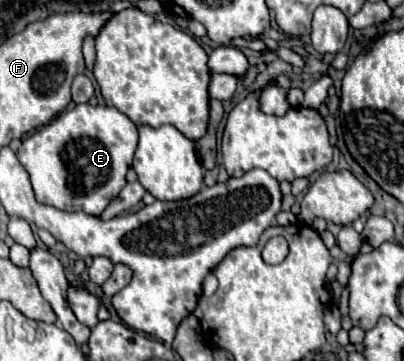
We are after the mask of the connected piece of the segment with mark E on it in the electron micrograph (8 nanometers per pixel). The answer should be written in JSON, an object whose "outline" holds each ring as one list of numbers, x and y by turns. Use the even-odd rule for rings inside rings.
{"outline":[[83,103,83,105,73,105,71,109,65,109,49,125,35,131,33,137,23,139,21,147,17,149,17,159,29,173,29,179,39,203,51,205,67,213,85,211,89,215,101,215,101,211,105,211,105,207,125,187,127,183,125,175,131,167,135,147,137,147,137,125,125,113,107,105,93,107,89,103]]}

